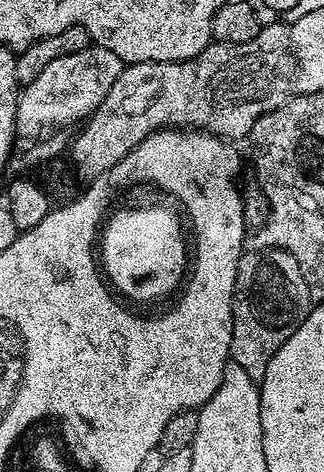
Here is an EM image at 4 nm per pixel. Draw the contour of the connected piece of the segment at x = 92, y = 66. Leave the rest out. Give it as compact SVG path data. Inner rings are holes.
M92 46L76 52L65 53L61 58L49 62L41 74L27 84L19 93L16 133L55 132L58 128L82 125L105 102L105 94L113 90L117 78L121 78L124 63L113 50Z

